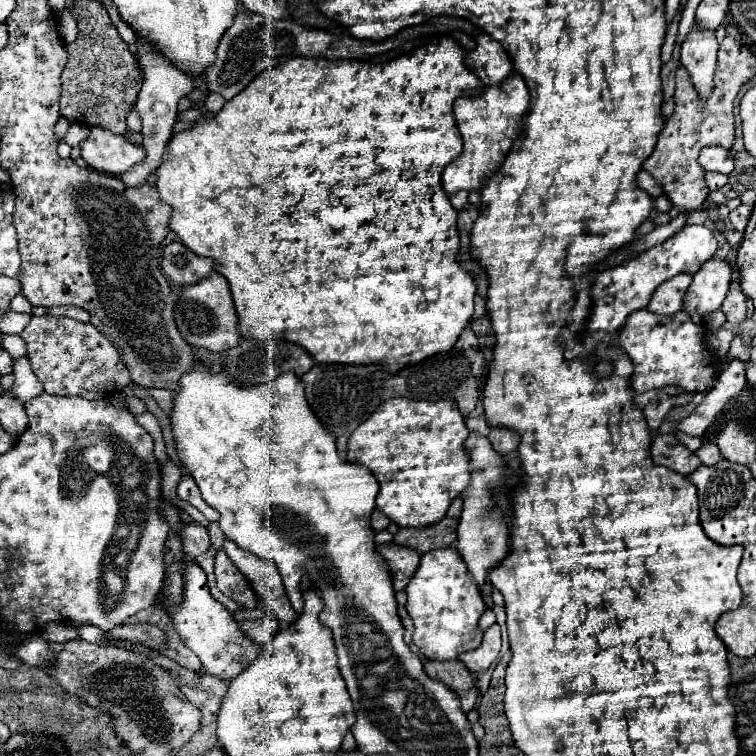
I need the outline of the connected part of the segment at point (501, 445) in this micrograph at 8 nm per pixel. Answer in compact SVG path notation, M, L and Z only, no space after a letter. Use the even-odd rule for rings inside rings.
M492 427L488 439L490 439L492 447L494 447L498 453L502 453L502 455L514 451L514 449L518 447L518 443L520 443L520 435L516 435L516 433L510 431L510 429L504 429L504 427L496 427L496 429Z

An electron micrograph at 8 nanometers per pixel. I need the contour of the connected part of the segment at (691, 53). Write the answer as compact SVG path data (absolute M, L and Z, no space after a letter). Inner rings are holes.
M692 27L690 35L682 43L680 63L688 71L688 77L692 79L692 85L698 91L702 103L706 103L706 99L714 91L712 79L716 73L716 51L718 51L718 43L714 31L706 31L706 29Z

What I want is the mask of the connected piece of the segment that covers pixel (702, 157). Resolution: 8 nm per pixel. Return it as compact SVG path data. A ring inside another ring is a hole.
M704 147L698 155L698 163L700 167L704 167L704 171L716 171L724 175L728 175L734 169L732 153L722 147Z

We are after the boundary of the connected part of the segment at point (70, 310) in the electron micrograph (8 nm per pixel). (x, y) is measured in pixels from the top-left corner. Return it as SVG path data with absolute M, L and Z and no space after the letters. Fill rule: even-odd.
M74 305L50 307L50 309L48 309L48 315L64 315L64 317L72 317L72 319L76 319L76 321L84 321L84 323L88 323L88 319L90 319L88 311L84 311L84 309L80 309L80 307L74 307Z

